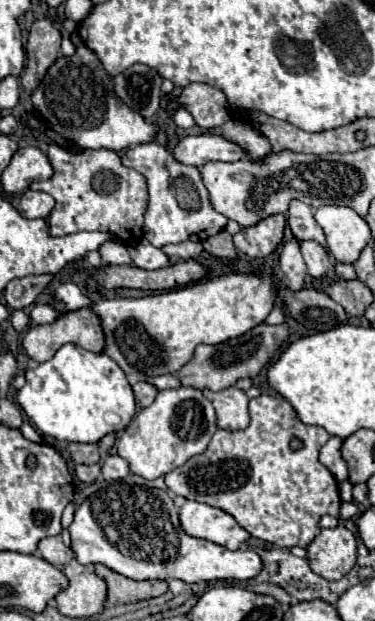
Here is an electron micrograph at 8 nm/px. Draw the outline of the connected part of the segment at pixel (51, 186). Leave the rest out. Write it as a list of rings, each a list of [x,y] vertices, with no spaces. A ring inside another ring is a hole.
[[[52,144],[48,148],[46,156],[48,156],[52,168],[54,168],[54,174],[48,180],[34,182],[30,188],[48,192],[56,200],[56,206],[48,216],[48,226],[50,226],[52,236],[66,236],[66,234],[80,232],[80,230],[112,232],[114,238],[120,240],[126,246],[136,244],[136,240],[142,238],[144,214],[146,214],[146,208],[148,208],[146,180],[136,170],[122,166],[120,156],[116,152],[112,152],[112,150],[82,150],[82,152],[74,154],[74,152],[60,148],[58,144]]]

